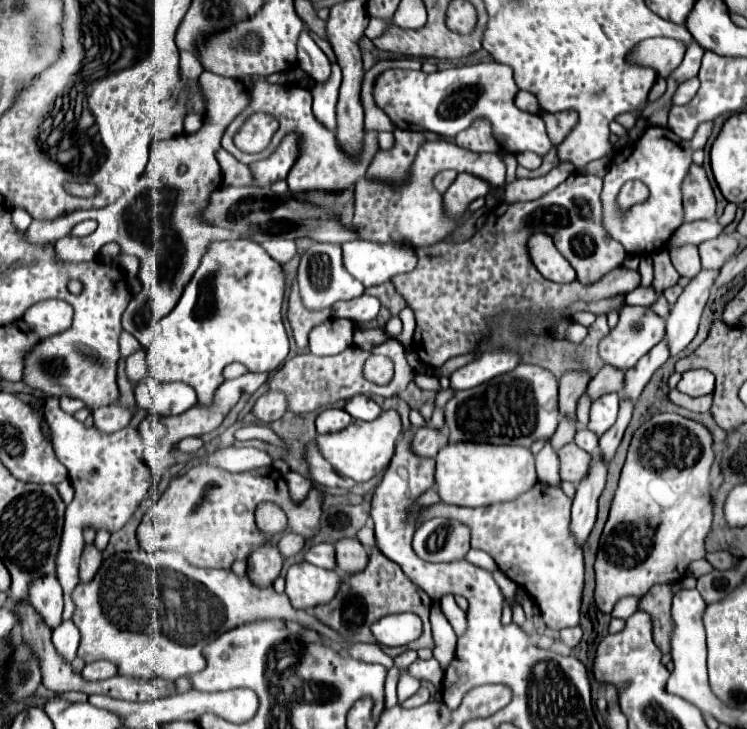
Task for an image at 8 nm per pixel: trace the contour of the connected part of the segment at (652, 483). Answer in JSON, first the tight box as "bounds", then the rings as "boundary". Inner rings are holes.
{"bounds":[594,413,714,613],"boundary":[[[660,413],[652,419],[648,419],[648,423],[644,423],[640,429],[636,429],[634,437],[632,437],[632,443],[628,447],[628,457],[626,457],[626,463],[622,467],[622,473],[620,473],[620,481],[618,481],[618,489],[614,493],[614,499],[612,499],[612,507],[610,507],[610,515],[608,515],[608,521],[604,525],[604,531],[602,531],[602,537],[600,537],[600,547],[598,547],[598,555],[596,555],[596,563],[594,563],[594,573],[596,573],[596,589],[594,589],[594,603],[596,607],[602,611],[602,613],[610,613],[614,603],[626,595],[646,595],[648,589],[652,585],[658,585],[658,583],[676,583],[684,577],[686,573],[686,567],[694,561],[694,559],[702,559],[706,553],[704,553],[704,539],[712,527],[712,503],[710,503],[710,481],[708,481],[708,471],[714,463],[714,451],[712,451],[712,437],[710,437],[710,431],[692,421],[692,419],[686,419],[686,417],[680,417],[680,415],[674,415],[674,413]]]}

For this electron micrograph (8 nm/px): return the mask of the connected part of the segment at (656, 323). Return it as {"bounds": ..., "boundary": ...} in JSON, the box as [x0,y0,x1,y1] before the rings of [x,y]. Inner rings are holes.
{"bounds":[600,305,666,369],"boundary":[[[624,305],[620,311],[618,327],[614,331],[610,331],[610,335],[600,341],[600,355],[602,355],[604,363],[610,363],[618,369],[634,367],[642,355],[646,355],[656,343],[662,341],[664,327],[666,327],[666,321],[660,319],[660,315],[656,315],[654,311],[648,311],[646,307]]]}

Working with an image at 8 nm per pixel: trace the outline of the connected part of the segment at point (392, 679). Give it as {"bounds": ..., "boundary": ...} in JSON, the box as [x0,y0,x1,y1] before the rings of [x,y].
{"bounds":[386,667,400,709],"boundary":[[[392,667],[386,675],[386,709],[394,707],[398,703],[397,685],[398,677],[400,677],[400,669]]]}

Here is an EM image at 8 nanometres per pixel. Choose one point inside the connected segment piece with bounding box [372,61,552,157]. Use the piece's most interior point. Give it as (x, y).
(446, 102)

